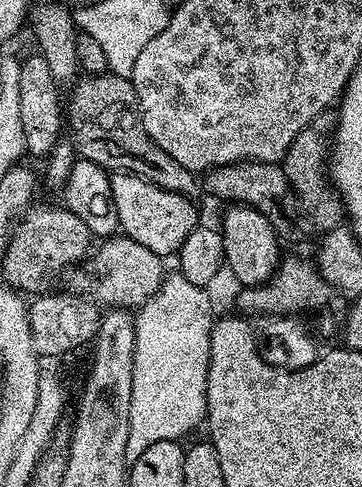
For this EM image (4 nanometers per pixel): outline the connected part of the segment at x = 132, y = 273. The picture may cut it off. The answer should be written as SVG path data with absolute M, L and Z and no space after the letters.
M114 234L102 239L80 265L77 284L81 288L78 289L98 305L132 309L147 303L155 290L159 290L167 275L167 269L161 264L164 264L162 257L147 250L147 246L139 246L130 236Z

